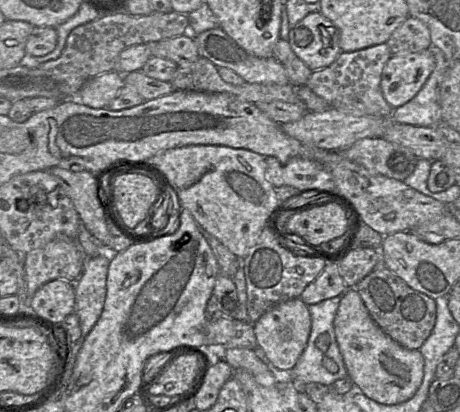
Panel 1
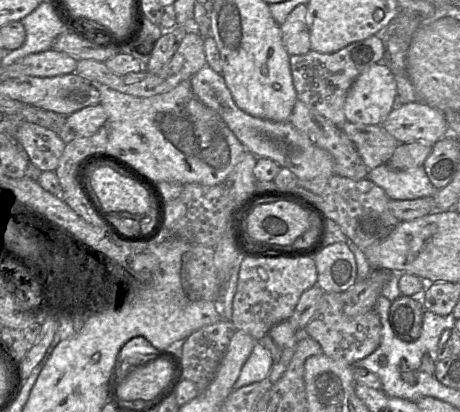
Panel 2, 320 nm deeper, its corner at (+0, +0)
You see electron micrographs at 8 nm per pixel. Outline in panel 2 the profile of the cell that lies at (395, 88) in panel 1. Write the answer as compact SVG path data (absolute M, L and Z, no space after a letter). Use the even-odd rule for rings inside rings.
M379 62L363 71L349 89L344 114L347 122L382 125L393 110L397 83L391 70Z

